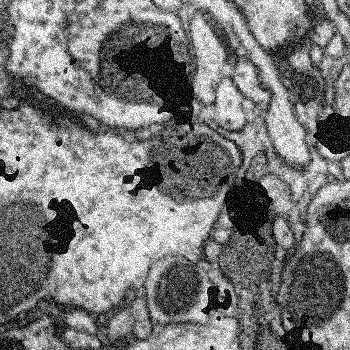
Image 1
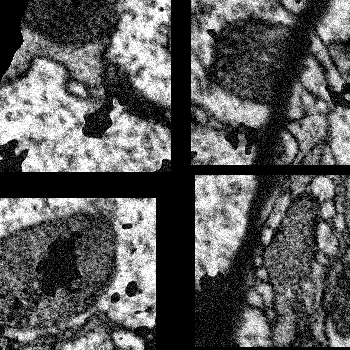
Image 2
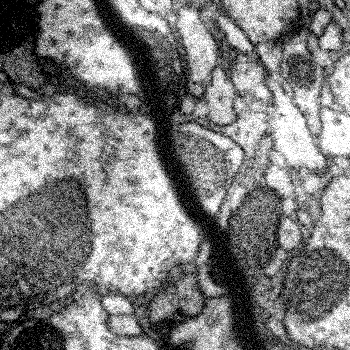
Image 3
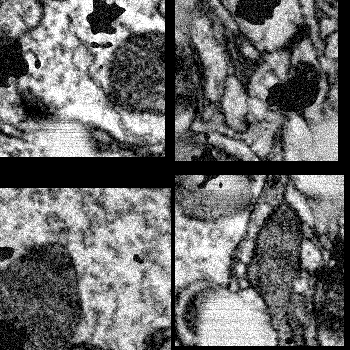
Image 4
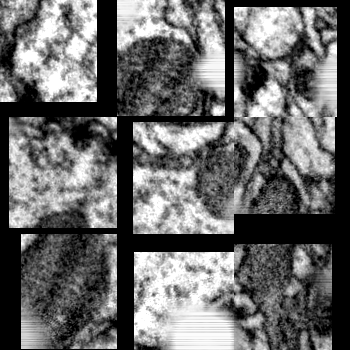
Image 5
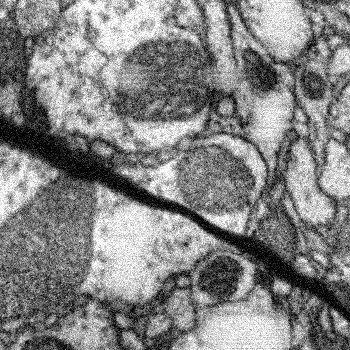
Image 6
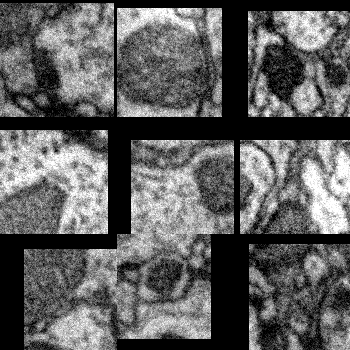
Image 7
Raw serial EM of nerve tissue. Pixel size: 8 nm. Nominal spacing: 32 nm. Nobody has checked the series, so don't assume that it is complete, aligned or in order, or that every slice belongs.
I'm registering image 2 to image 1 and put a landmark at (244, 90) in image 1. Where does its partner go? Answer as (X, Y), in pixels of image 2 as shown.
(304, 84)

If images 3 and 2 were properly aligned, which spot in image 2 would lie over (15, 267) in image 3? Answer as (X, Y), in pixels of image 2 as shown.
(33, 288)

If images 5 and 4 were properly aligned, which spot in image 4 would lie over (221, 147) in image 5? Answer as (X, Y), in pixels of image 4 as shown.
(191, 138)

